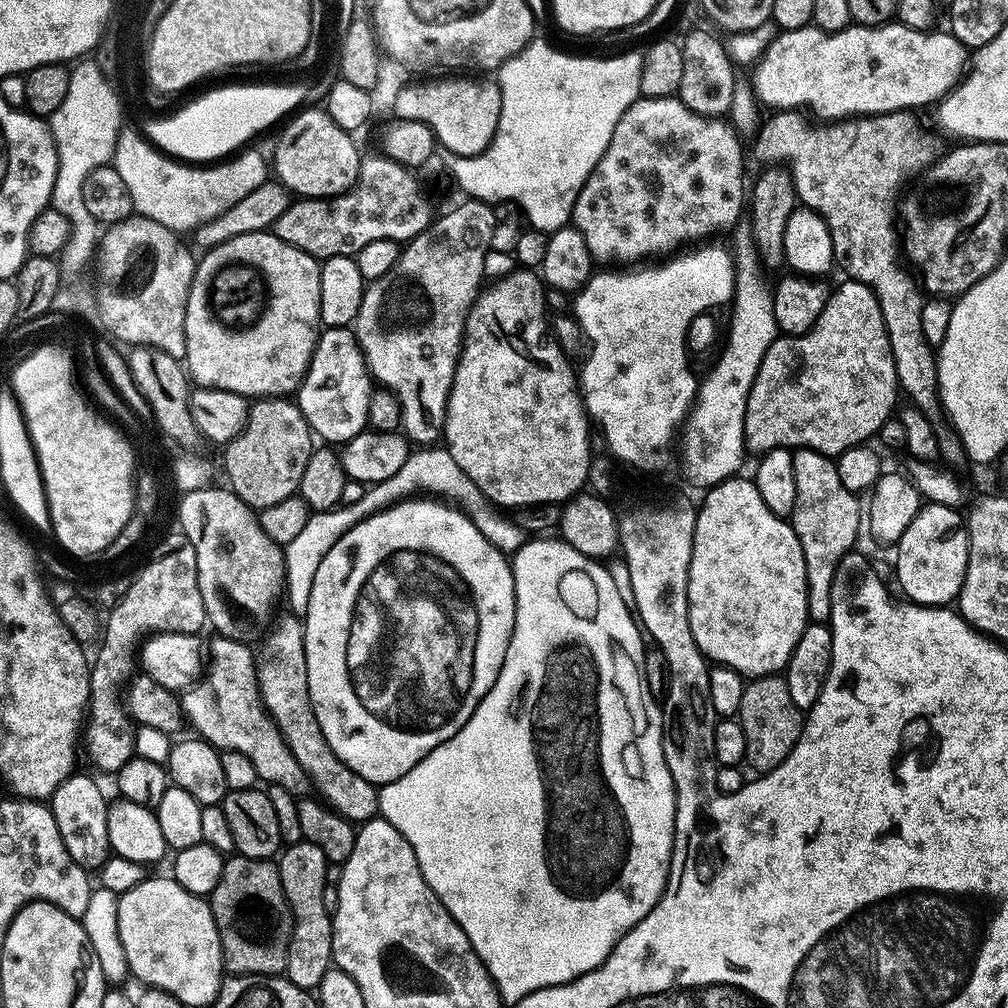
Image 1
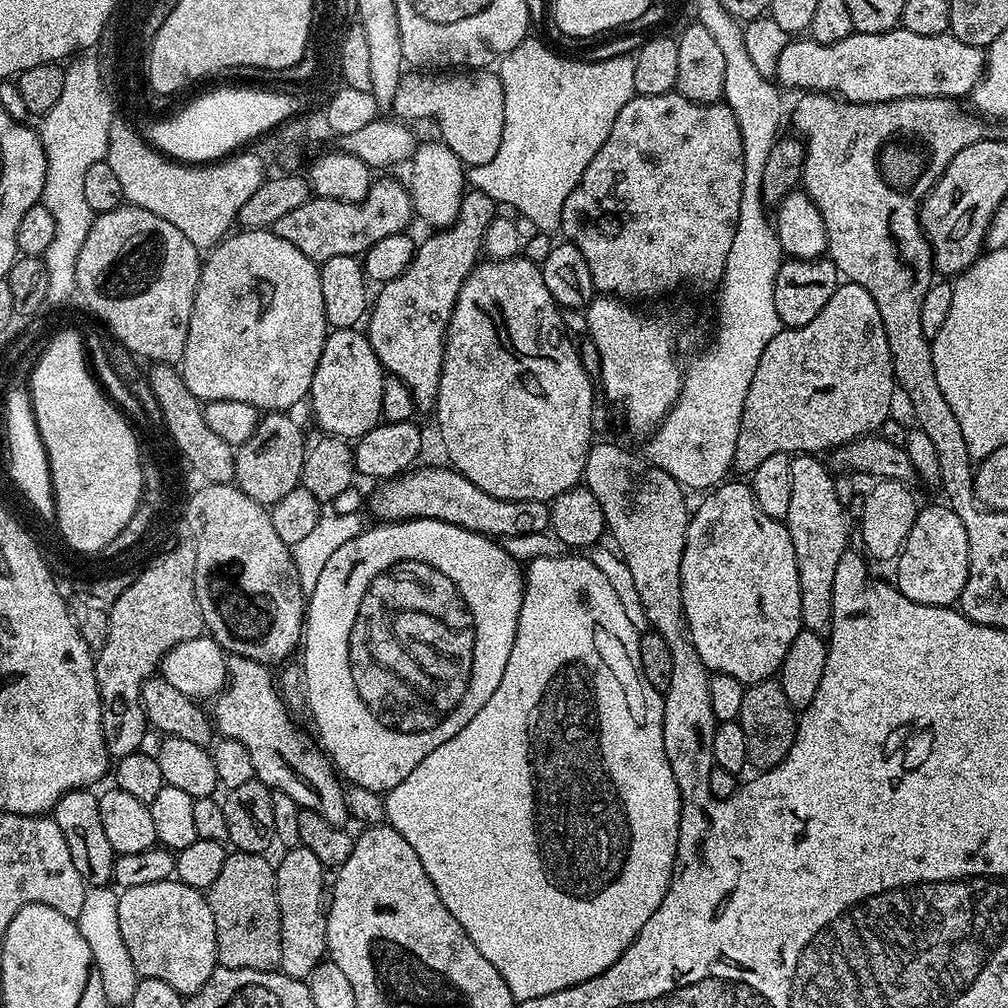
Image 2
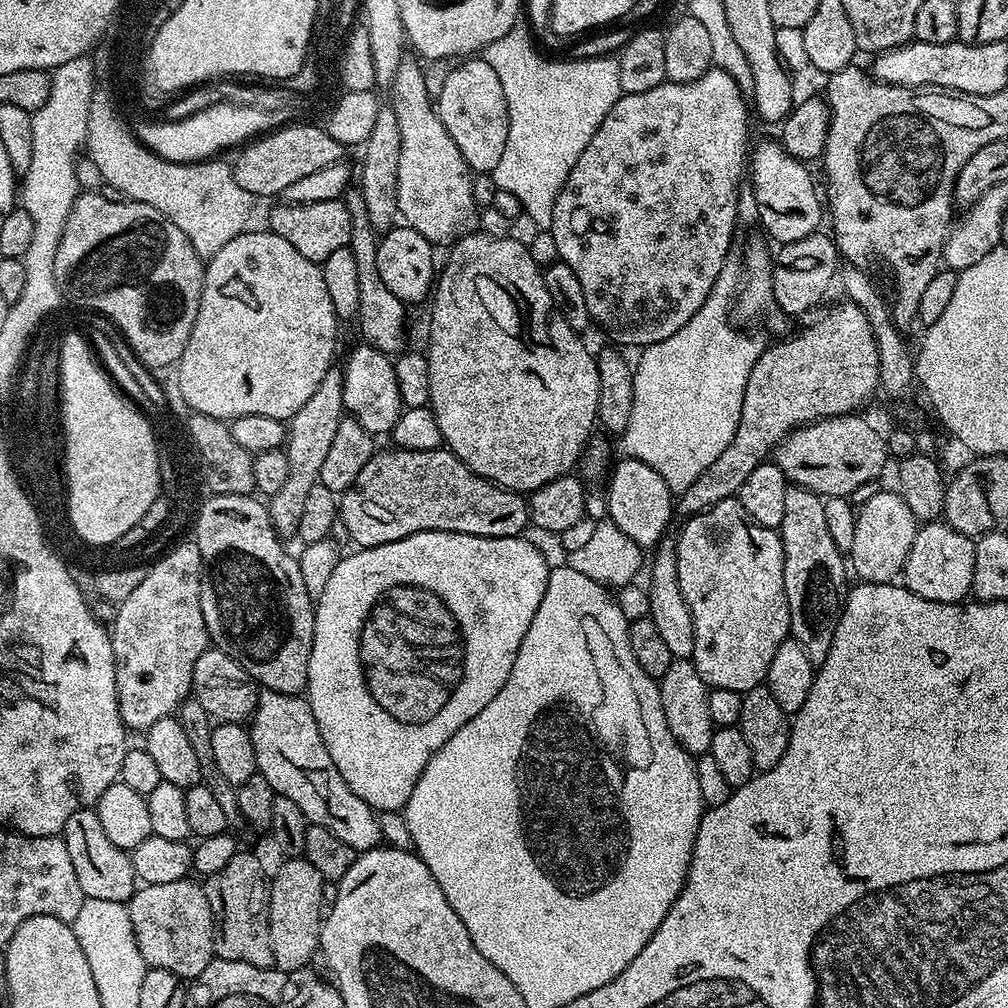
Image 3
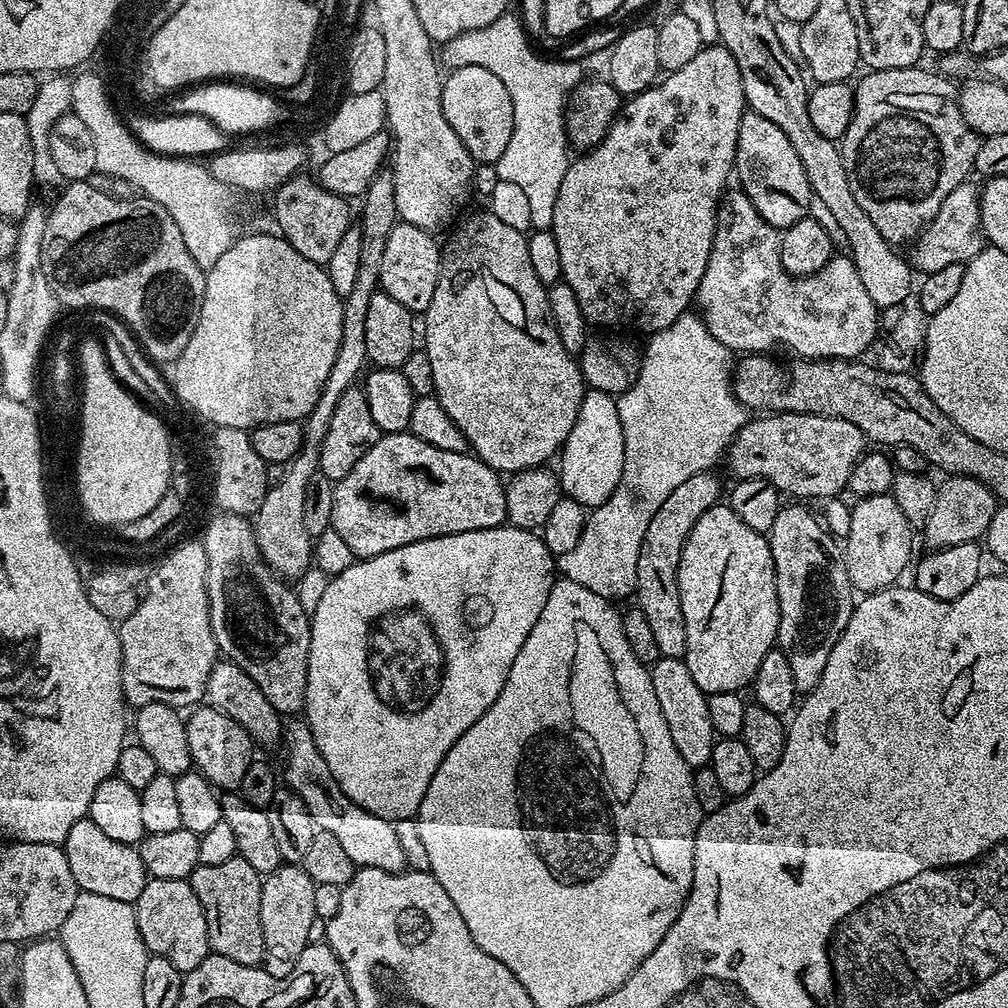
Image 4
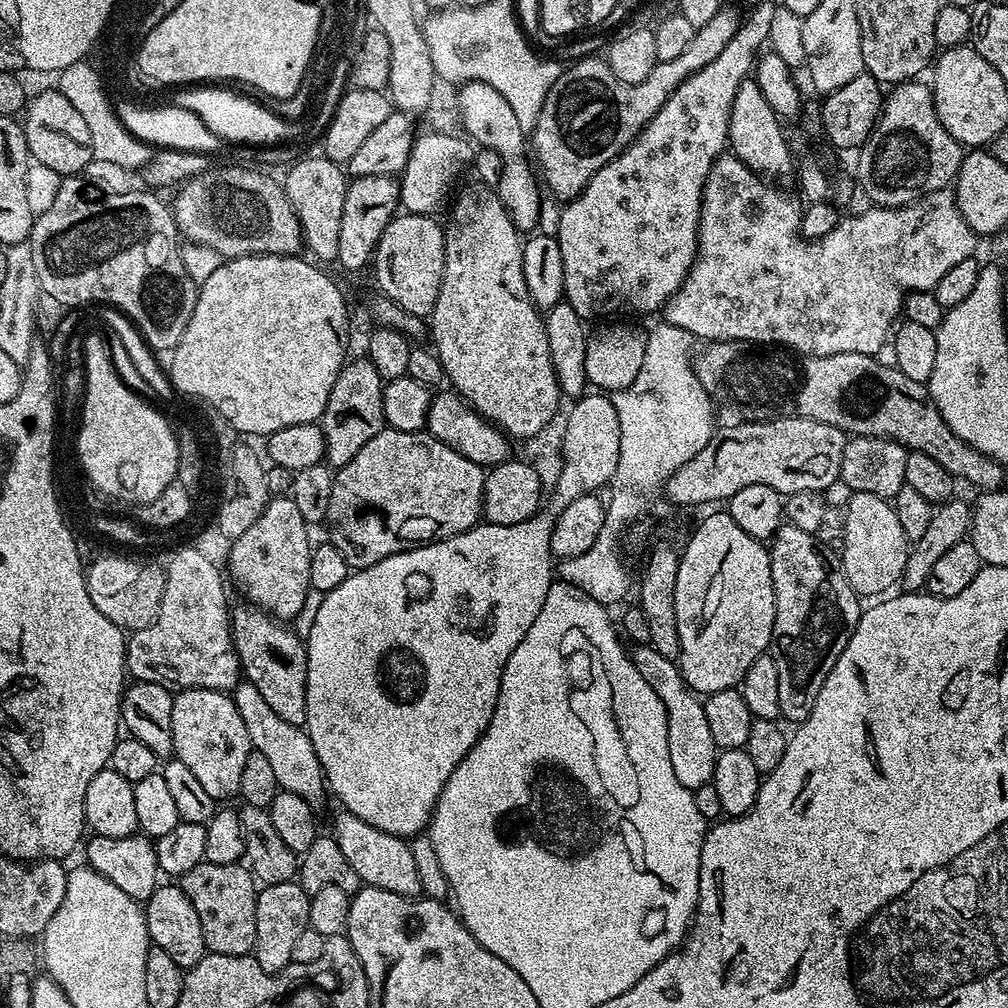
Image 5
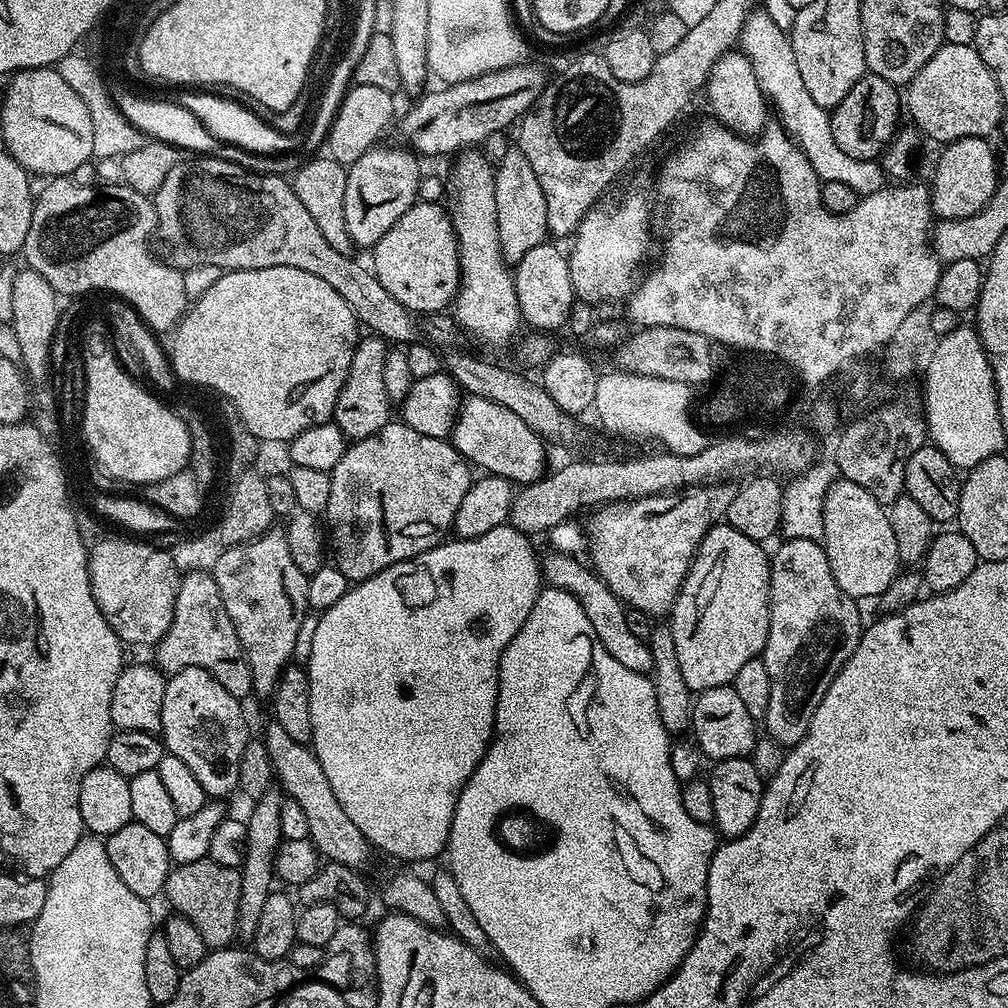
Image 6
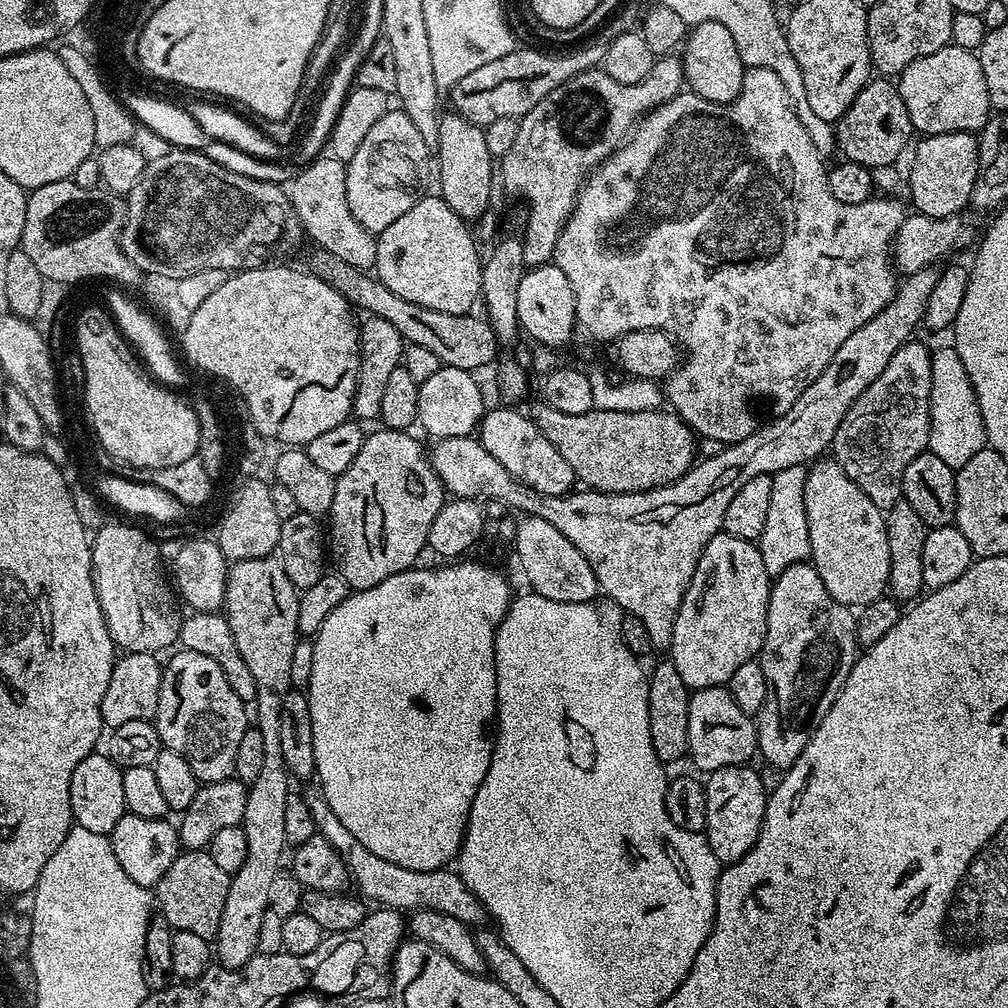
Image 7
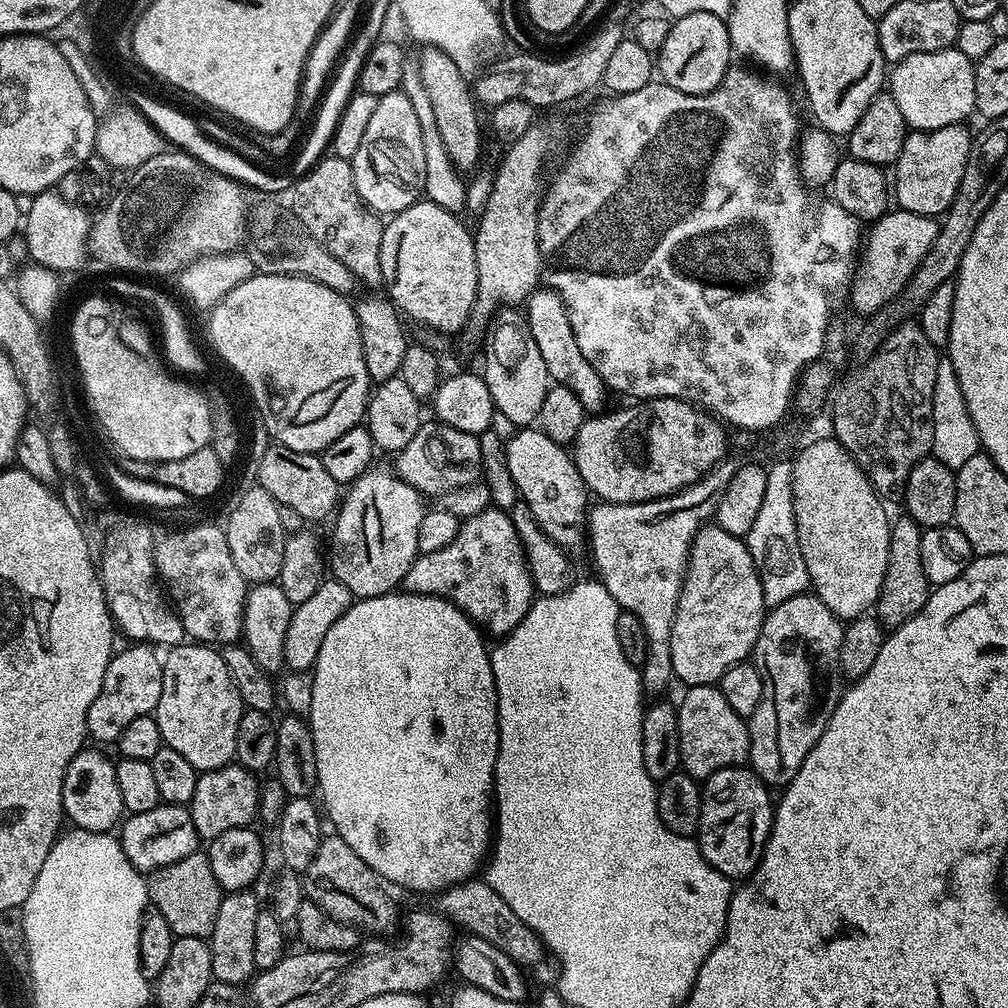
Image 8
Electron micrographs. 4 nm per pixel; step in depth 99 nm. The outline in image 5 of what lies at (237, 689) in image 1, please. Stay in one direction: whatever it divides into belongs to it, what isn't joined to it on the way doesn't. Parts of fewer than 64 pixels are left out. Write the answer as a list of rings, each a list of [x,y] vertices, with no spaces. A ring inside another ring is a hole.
[[[343,810],[337,813],[332,820],[330,832],[335,836],[338,846],[342,846],[342,854],[346,854],[346,862],[354,866],[354,874],[358,874],[361,885],[390,890],[392,894],[419,897],[420,879],[418,869],[414,867],[411,843],[403,836],[386,834],[386,830],[378,830],[370,826],[370,822],[362,822],[362,818],[354,814]]]

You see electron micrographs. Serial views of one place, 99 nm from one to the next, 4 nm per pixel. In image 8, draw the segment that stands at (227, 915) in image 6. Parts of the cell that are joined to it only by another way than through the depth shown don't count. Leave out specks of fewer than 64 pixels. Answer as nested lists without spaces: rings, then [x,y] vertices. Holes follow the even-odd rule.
[[[203,851],[191,852],[178,862],[170,862],[170,866],[162,866],[147,877],[146,883],[151,907],[166,918],[166,926],[170,926],[173,937],[199,940],[211,937],[218,918],[218,906],[224,901],[226,893],[218,878],[214,878],[214,870],[210,870],[210,862]]]

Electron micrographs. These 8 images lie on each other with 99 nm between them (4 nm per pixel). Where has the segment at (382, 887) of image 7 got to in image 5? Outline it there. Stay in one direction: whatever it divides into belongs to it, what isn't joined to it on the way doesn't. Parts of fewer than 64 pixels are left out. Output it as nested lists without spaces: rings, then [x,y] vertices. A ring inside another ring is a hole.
[[[241,682],[236,685],[231,697],[238,706],[238,714],[242,714],[242,722],[246,725],[246,734],[250,734],[254,751],[270,761],[280,789],[298,794],[298,798],[306,798],[306,802],[310,802],[314,809],[323,809],[324,792],[326,796],[324,771],[318,762],[318,754],[314,754],[314,746],[307,731],[301,725],[278,718],[278,714],[274,714],[274,706],[268,705],[266,698],[262,698],[258,686]]]

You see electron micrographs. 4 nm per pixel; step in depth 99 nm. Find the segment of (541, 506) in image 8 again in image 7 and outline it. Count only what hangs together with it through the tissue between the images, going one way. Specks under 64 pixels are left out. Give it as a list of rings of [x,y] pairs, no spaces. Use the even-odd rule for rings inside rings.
[[[512,406],[500,407],[504,408],[489,407],[485,411],[478,429],[480,444],[486,446],[486,450],[494,454],[498,462],[502,462],[502,466],[506,466],[506,470],[519,484],[530,486],[547,496],[566,496],[573,491],[577,478],[574,470],[570,470],[570,462],[558,454],[555,446],[525,413],[523,416],[515,412]]]

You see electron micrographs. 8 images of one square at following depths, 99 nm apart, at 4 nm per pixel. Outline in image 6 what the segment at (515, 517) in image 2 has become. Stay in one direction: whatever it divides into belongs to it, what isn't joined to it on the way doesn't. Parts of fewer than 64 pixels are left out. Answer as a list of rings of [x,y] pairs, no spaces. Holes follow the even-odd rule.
[[[390,422],[382,430],[378,430],[378,434],[365,440],[349,443],[342,458],[338,458],[338,466],[334,466],[330,473],[330,502],[326,513],[326,532],[330,537],[331,555],[332,552],[336,555],[336,559],[334,559],[336,569],[341,571],[350,582],[359,582],[394,566],[398,562],[409,560],[426,550],[435,548],[437,544],[445,543],[446,537],[452,532],[452,523],[458,514],[458,506],[462,506],[462,498],[466,498],[466,490],[470,490],[472,485],[474,472],[471,471],[473,472],[473,469],[470,467],[469,461],[465,460],[459,450],[447,439],[439,440],[438,438],[430,438],[430,434],[418,434],[418,430],[414,430],[403,422]]]

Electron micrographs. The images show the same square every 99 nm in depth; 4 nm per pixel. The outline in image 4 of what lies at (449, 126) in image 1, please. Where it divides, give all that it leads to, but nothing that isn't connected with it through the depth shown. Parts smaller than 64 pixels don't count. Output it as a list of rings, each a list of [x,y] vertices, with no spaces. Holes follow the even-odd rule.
[[[482,66],[451,69],[443,77],[441,106],[446,122],[462,130],[461,140],[474,157],[495,158],[504,153],[506,146],[510,146],[514,130],[514,106],[506,86],[502,86],[502,81],[495,74],[490,74],[490,70],[482,70]]]

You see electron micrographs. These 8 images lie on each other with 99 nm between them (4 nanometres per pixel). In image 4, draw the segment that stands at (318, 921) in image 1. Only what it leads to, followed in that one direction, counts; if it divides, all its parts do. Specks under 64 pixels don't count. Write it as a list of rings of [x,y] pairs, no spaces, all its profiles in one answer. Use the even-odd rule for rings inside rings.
[[[285,863],[278,870],[267,873],[260,885],[262,890],[262,938],[264,939],[264,971],[274,978],[287,980],[298,958],[309,951],[308,939],[316,924],[316,892],[318,885],[302,866]]]

